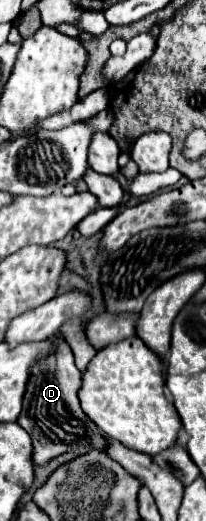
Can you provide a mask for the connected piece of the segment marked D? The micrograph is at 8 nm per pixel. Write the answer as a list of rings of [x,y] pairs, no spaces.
[[[58,344],[58,354],[54,358],[48,358],[42,362],[42,366],[34,368],[34,378],[30,378],[30,388],[26,390],[26,400],[22,406],[22,414],[18,418],[18,424],[24,426],[24,430],[32,436],[34,442],[34,462],[36,464],[48,464],[52,458],[62,456],[66,452],[90,452],[100,450],[106,452],[106,436],[90,422],[90,418],[84,414],[78,390],[82,386],[82,374],[76,368],[74,362],[68,362],[68,356],[64,356],[64,344]]]

